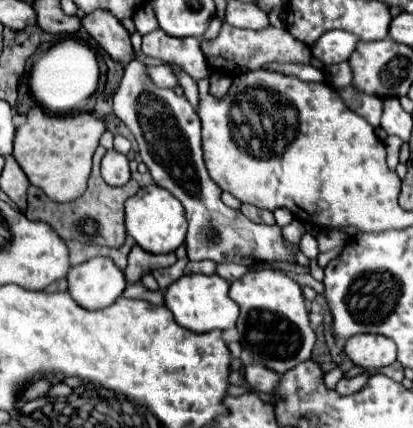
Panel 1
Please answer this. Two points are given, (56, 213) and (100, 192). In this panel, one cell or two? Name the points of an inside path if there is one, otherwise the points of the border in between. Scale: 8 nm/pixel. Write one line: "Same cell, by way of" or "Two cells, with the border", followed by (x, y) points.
Same cell, by way of (78, 216)

